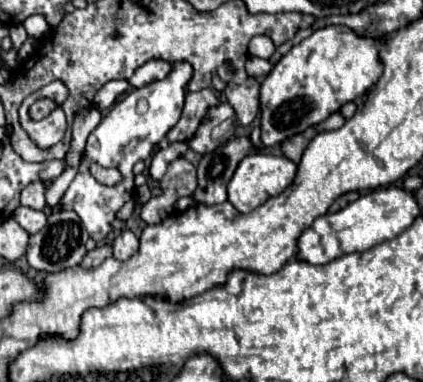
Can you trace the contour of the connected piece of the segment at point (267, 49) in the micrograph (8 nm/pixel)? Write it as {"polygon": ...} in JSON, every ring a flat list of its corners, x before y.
{"polygon":[[256,35,256,37,250,41,248,51,250,51,250,55,268,59,268,57,274,53,274,43,272,43,272,39,266,37,266,35]]}

